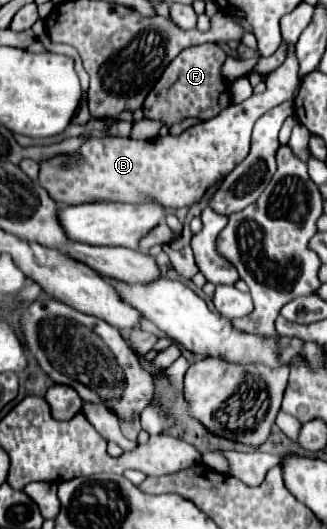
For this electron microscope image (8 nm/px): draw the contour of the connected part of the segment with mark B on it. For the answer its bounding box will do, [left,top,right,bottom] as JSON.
[40,44,300,208]

